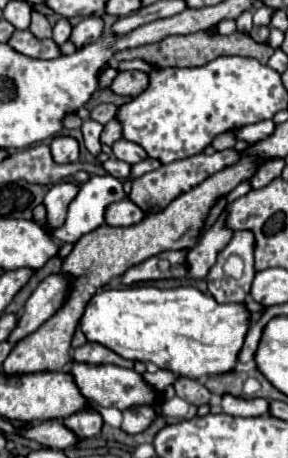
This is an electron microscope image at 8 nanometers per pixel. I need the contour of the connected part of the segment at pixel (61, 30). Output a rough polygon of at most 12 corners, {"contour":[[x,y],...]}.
{"contour":[[63,17],[53,27],[57,45],[69,39],[71,23]]}

